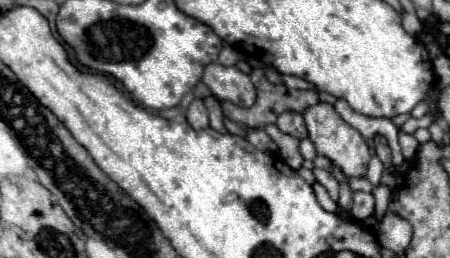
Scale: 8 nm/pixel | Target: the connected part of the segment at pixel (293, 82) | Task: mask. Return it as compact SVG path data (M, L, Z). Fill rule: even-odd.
M281 74L281 78L282 78L284 85L286 85L289 88L302 89L302 90L314 88L313 84L296 76Z

